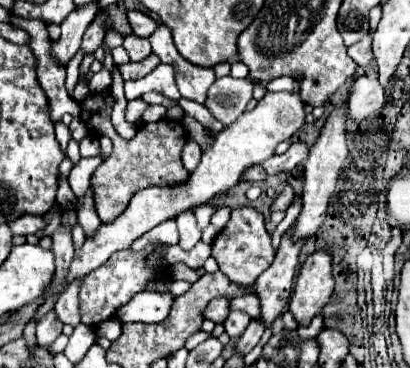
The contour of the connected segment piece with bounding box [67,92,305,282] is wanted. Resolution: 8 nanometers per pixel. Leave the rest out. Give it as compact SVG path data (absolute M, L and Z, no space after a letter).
M267 92L263 96L263 100L259 100L251 112L243 112L235 120L235 124L227 126L225 130L221 130L217 134L215 144L207 152L203 152L201 164L197 166L195 172L191 172L189 180L183 186L177 186L177 188L153 186L153 188L145 188L145 190L139 190L137 194L133 194L127 210L121 216L117 216L111 224L103 224L95 236L85 240L81 250L75 250L75 258L71 262L67 282L89 274L97 266L101 266L113 252L127 250L133 244L133 240L137 240L139 236L149 232L153 226L159 226L161 222L175 218L177 214L193 208L197 204L207 202L209 198L213 198L219 192L231 190L247 166L261 164L263 160L271 158L275 148L283 140L291 138L303 126L303 122L305 122L305 110L303 110L303 100L299 94Z

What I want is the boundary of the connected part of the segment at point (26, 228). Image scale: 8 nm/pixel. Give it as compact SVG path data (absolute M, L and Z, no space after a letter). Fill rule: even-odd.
M21 216L13 222L9 222L9 228L11 228L13 234L27 236L27 234L35 234L37 230L45 228L45 222L43 222L41 216Z

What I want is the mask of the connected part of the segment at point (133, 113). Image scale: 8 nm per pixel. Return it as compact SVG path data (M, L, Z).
M143 98L129 100L129 104L127 104L127 112L125 112L125 118L127 118L127 122L135 124L135 122L141 118L141 114L147 110L147 106L149 106L149 104L147 104Z

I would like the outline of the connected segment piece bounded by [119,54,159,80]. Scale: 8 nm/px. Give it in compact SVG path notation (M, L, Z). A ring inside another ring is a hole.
M149 54L149 56L147 56L145 60L141 60L141 62L127 62L127 64L119 66L123 78L125 78L125 80L127 80L127 78L137 80L137 78L147 76L147 74L149 74L157 64L159 64L159 58L157 58L155 54ZM127 64L129 64L129 66L127 66Z

